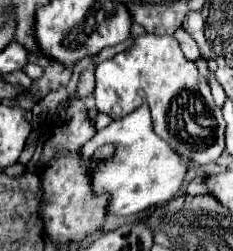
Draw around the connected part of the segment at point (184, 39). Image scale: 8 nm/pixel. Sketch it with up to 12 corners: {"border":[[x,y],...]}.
{"border":[[181,28],[175,38],[183,54],[197,62],[201,58],[195,40]]}

